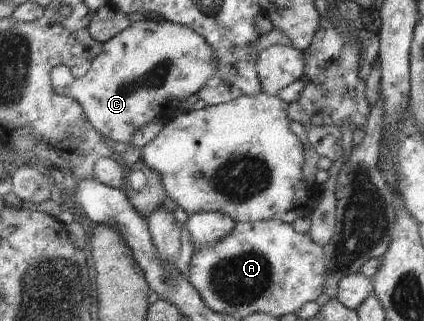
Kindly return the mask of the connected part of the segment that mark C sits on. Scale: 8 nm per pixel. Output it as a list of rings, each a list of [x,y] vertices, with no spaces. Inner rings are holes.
[[[146,17],[143,21],[133,22],[128,29],[104,44],[102,51],[85,77],[76,79],[74,73],[65,66],[55,68],[51,73],[54,90],[58,94],[75,98],[85,110],[91,125],[104,138],[129,145],[136,131],[140,131],[144,125],[161,117],[164,119],[174,117],[174,113],[182,107],[182,103],[188,97],[198,94],[218,67],[214,49],[201,34],[190,27],[166,19],[160,21]]]

